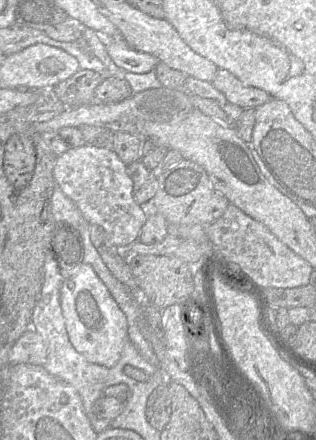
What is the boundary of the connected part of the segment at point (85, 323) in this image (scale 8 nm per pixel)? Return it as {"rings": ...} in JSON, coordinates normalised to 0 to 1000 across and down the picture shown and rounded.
{"rings":[[[263,598],[244,616],[203,634],[190,684],[215,766],[241,798],[294,827],[358,834],[405,777],[405,732],[285,602]]]}

